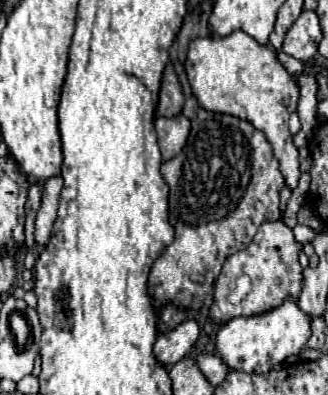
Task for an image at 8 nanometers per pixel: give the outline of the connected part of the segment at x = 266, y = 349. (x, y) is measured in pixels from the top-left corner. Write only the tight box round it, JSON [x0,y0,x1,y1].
[217,297,311,373]

